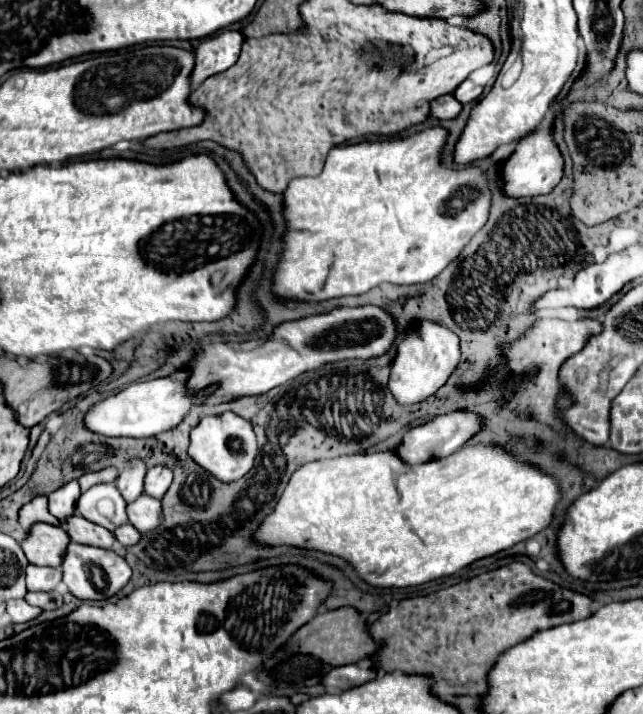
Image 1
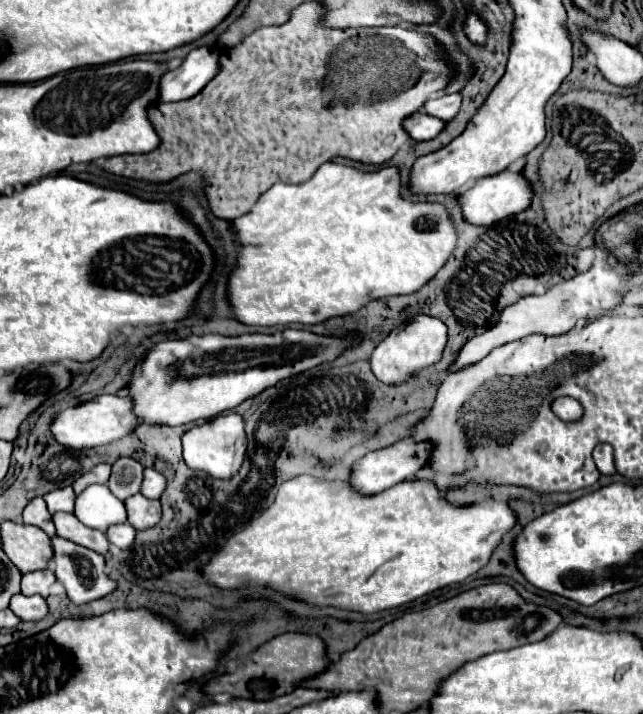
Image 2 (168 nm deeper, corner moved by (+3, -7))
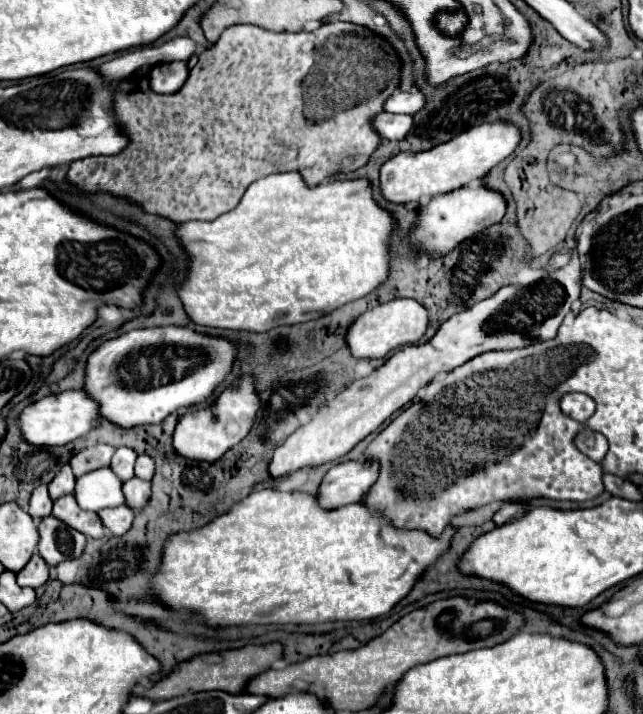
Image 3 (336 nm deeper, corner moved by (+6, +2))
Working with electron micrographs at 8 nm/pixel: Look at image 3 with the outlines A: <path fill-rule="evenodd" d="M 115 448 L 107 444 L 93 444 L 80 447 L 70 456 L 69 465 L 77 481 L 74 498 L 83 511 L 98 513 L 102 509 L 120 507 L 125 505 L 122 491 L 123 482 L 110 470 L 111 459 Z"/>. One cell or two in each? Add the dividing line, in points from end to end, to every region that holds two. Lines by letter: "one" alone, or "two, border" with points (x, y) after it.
A: two, border (108, 466), (86, 472), (77, 478)

